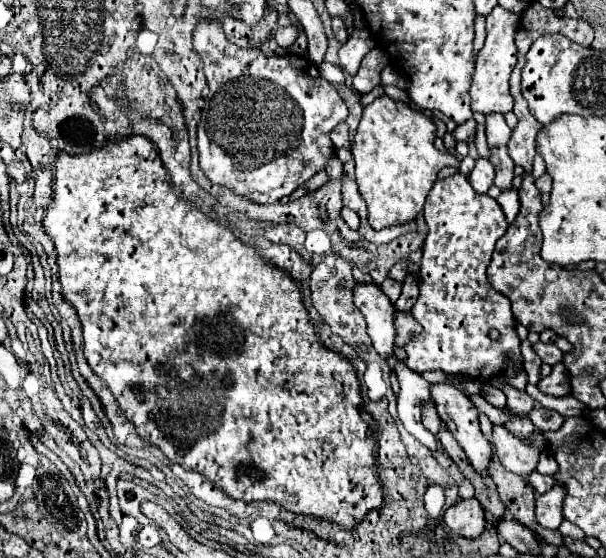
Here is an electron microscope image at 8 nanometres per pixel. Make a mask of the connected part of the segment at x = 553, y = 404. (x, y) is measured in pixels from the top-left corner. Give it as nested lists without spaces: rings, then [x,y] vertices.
[[[529,383],[526,386],[526,391],[527,393],[531,391],[531,394],[528,394],[532,396],[534,400],[540,402],[542,406],[550,410],[556,410],[565,418],[583,416],[589,411],[582,402],[574,398],[572,395],[566,395],[559,398],[545,395],[541,393],[536,386],[532,386]]]

